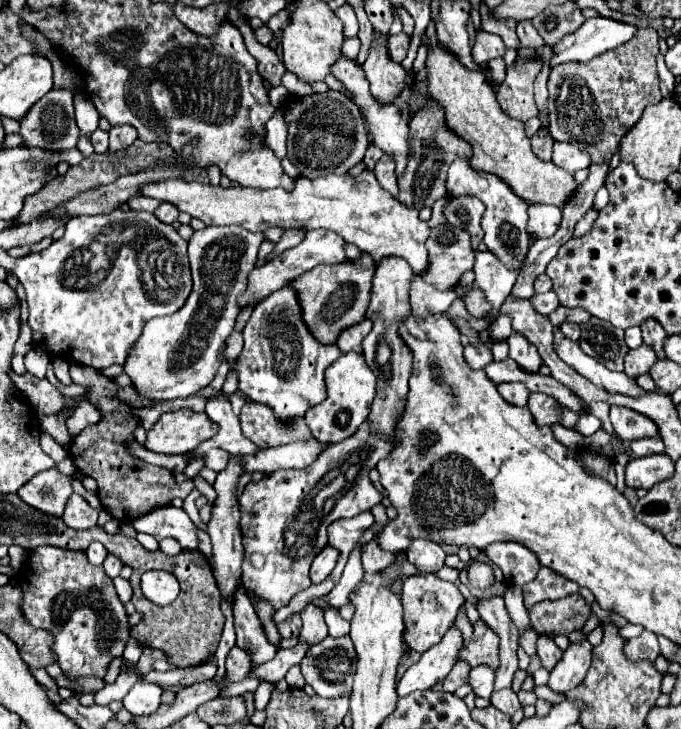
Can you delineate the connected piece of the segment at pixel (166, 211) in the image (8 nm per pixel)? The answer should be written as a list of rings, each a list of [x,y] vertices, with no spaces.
[[[162,202],[156,210],[154,210],[154,216],[160,220],[160,222],[164,222],[164,224],[172,224],[176,218],[178,218],[178,210],[176,208],[172,208],[172,204],[168,204],[168,202]]]

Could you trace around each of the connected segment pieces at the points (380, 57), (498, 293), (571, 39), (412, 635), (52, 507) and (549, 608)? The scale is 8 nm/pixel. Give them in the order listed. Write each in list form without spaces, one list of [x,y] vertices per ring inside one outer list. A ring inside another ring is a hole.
[[[374,38],[370,56],[362,68],[370,82],[372,98],[380,104],[392,104],[408,86],[408,74],[400,64],[392,64],[392,60],[388,60],[386,40],[382,38]]]
[[[476,252],[474,272],[476,284],[482,288],[492,308],[500,310],[500,304],[510,294],[518,272],[508,272],[508,268],[504,268],[504,264],[500,264],[500,260],[496,260],[496,256],[490,252]]]
[[[592,18],[586,20],[576,32],[562,36],[552,46],[550,68],[564,62],[588,62],[590,58],[628,42],[636,28],[612,18]]]
[[[414,574],[402,584],[402,606],[404,606],[404,642],[414,652],[426,652],[430,646],[438,644],[442,636],[450,630],[458,608],[464,604],[462,592],[436,574]]]
[[[54,466],[28,480],[28,484],[18,490],[18,496],[26,504],[32,504],[32,508],[40,508],[52,516],[62,516],[64,506],[72,496],[72,476],[60,474]]]
[[[572,594],[560,600],[544,600],[530,610],[532,628],[540,634],[556,632],[568,636],[572,630],[582,630],[588,620],[588,606],[580,594]]]

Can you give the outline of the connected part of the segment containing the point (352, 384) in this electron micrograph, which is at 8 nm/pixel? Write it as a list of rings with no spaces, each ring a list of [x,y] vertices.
[[[342,354],[326,368],[326,388],[328,398],[306,412],[306,424],[316,440],[334,444],[352,436],[358,426],[368,418],[368,408],[372,406],[376,394],[376,374],[368,368],[368,364],[364,364],[362,354]]]

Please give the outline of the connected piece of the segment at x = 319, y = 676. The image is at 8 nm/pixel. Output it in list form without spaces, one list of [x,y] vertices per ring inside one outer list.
[[[350,636],[324,638],[308,650],[300,666],[306,684],[310,684],[316,694],[324,698],[348,696],[352,690],[352,672],[356,670],[356,652]]]

